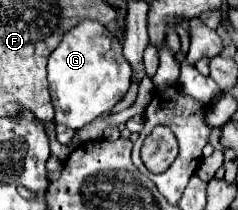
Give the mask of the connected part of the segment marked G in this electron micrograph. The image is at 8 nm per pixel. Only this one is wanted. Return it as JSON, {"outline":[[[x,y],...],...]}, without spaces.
{"outline":[[[85,20],[63,34],[59,46],[49,56],[47,72],[49,72],[49,94],[55,106],[55,122],[67,124],[73,130],[81,130],[83,126],[91,124],[97,116],[109,112],[129,90],[129,62],[123,56],[121,42],[103,24],[93,20]]]}

